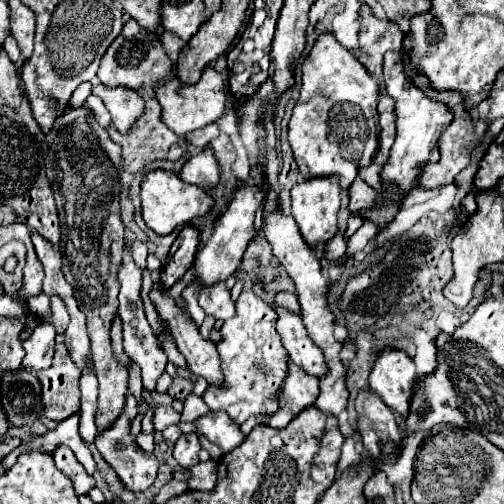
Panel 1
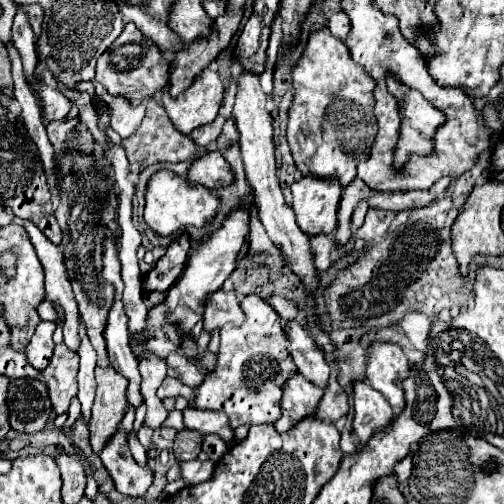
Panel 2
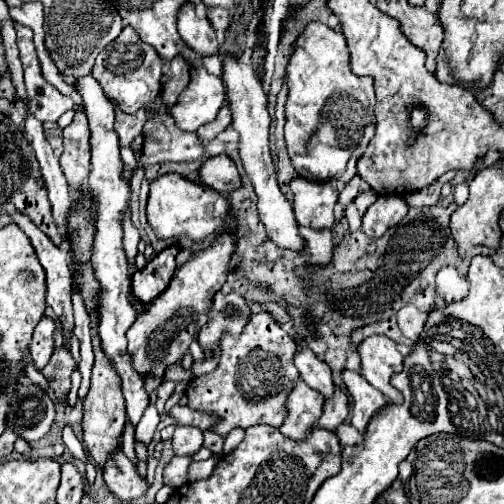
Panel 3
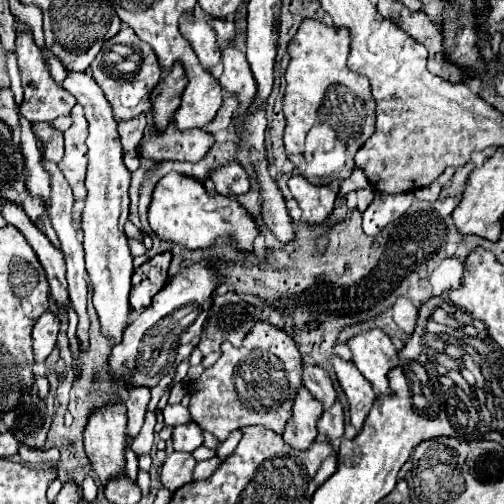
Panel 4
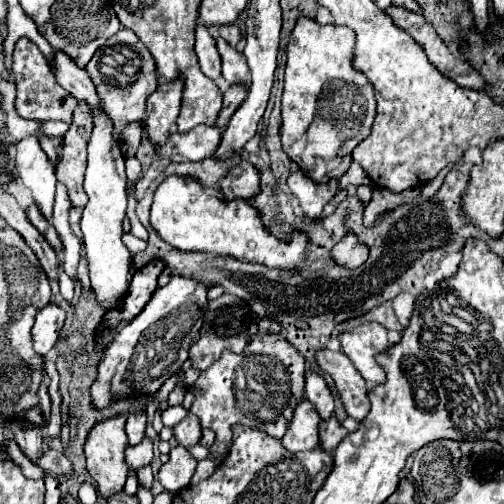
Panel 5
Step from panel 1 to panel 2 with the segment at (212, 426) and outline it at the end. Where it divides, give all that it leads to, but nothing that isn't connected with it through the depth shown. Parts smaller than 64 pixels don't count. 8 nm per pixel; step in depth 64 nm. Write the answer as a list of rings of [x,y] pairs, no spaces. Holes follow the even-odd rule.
[[[186,408],[184,412],[185,427],[196,430],[202,435],[217,434],[228,442],[232,442],[234,432],[228,428],[228,416],[224,412],[212,412],[212,410],[196,410],[196,408]]]

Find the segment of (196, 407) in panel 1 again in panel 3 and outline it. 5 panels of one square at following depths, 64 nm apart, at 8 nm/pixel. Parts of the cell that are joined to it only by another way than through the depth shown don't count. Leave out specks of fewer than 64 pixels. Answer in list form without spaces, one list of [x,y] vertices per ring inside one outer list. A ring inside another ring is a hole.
[[[168,381],[159,388],[157,393],[158,398],[155,406],[160,414],[163,414],[165,410],[165,402],[174,392],[175,384],[176,383],[173,381]]]

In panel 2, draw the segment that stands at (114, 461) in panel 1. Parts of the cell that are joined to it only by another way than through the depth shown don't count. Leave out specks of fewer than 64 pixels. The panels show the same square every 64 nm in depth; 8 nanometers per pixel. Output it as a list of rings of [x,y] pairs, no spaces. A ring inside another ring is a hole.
[[[120,430],[108,448],[100,454],[104,468],[108,470],[114,488],[126,496],[144,496],[152,484],[152,474],[148,468],[140,468],[128,450],[128,440],[124,430]]]

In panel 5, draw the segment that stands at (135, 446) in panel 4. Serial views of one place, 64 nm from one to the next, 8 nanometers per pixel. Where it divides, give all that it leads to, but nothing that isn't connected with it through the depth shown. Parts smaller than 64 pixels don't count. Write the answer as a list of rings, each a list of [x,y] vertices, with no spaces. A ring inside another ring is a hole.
[[[146,438],[144,444],[138,444],[136,448],[126,448],[126,466],[130,470],[138,470],[142,466],[152,464],[152,442]]]

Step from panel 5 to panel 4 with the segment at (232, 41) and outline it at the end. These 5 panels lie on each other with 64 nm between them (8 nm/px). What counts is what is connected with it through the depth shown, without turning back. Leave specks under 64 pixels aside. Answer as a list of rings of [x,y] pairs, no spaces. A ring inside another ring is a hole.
[[[217,18],[214,21],[214,30],[218,36],[224,38],[227,41],[232,41],[235,36],[234,22],[227,18]]]

